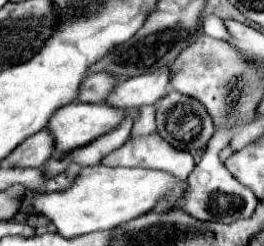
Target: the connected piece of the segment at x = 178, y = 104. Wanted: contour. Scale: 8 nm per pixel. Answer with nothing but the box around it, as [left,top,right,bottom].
[157,92,213,150]

